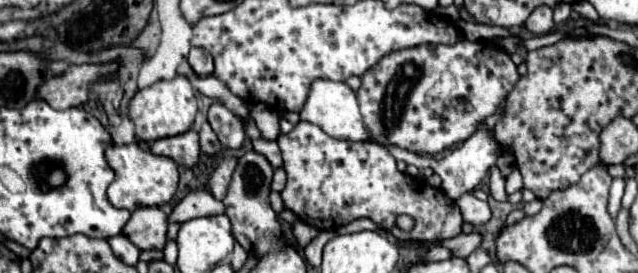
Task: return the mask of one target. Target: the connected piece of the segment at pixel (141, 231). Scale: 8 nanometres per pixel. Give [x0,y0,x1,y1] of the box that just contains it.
[123,207,167,251]

